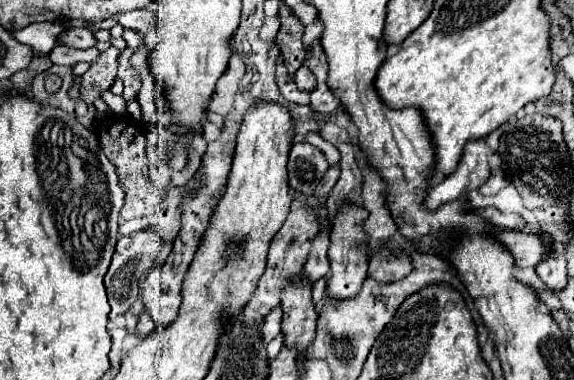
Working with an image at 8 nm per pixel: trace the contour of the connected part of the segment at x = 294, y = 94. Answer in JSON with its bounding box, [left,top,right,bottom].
[277,76,309,104]

